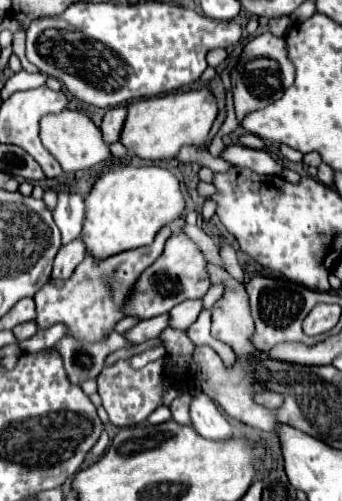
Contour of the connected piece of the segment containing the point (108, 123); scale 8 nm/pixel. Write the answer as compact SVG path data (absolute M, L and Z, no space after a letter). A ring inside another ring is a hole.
M127 106L111 108L105 114L103 124L101 124L101 134L103 134L103 140L107 144L117 142L121 138L121 130L123 130L123 124L125 124L125 114L127 114Z

